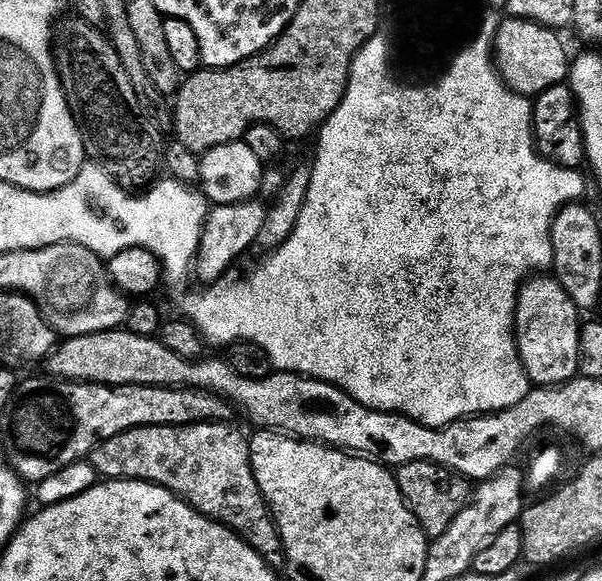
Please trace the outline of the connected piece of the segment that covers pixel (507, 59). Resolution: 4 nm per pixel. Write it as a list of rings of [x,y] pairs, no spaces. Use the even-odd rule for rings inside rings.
[[[503,18],[498,24],[498,31],[494,34],[492,50],[494,61],[498,68],[498,74],[510,90],[518,95],[537,97],[543,95],[550,87],[566,83],[572,66],[571,56],[566,56],[566,47],[557,30],[542,27],[538,23],[530,23],[526,19]]]

